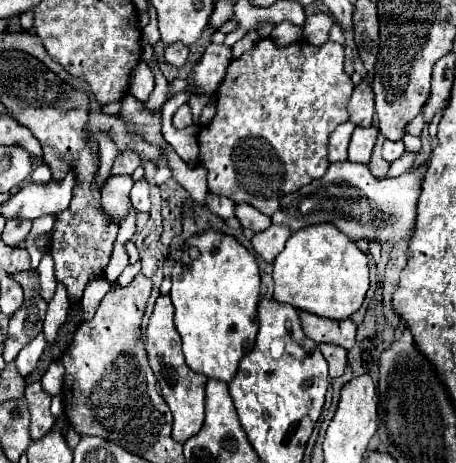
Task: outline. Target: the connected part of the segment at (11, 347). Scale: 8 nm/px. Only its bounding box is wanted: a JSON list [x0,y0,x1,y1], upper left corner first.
[2,272,46,362]

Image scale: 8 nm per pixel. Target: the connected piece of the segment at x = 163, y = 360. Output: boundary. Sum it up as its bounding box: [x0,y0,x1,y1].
[144,296,206,442]

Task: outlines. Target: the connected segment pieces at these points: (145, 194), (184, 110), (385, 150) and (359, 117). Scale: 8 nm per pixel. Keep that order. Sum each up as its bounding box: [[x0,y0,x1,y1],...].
[[130,178,150,212],[174,104,192,130],[382,140,404,162],[348,80,374,126]]

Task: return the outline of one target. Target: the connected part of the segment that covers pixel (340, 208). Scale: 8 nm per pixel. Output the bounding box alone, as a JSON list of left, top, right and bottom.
[272,160,426,244]

